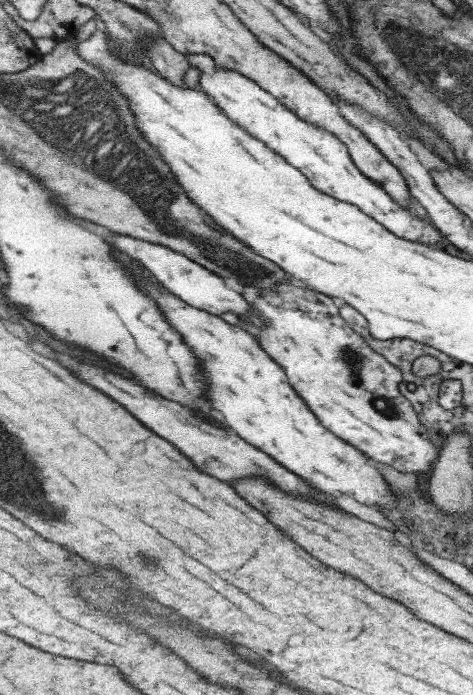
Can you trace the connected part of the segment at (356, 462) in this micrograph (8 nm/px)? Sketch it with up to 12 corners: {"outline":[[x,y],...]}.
{"outline":[[131,266],[201,358],[213,408],[322,492],[398,498],[243,328]]}

